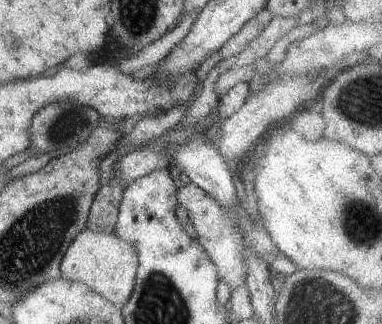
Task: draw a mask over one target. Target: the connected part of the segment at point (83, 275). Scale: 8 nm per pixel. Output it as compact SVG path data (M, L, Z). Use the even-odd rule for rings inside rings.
M88 228L80 230L64 251L59 270L62 279L82 282L106 301L120 308L128 301L135 284L137 251L132 244L118 239L113 233L94 233Z

